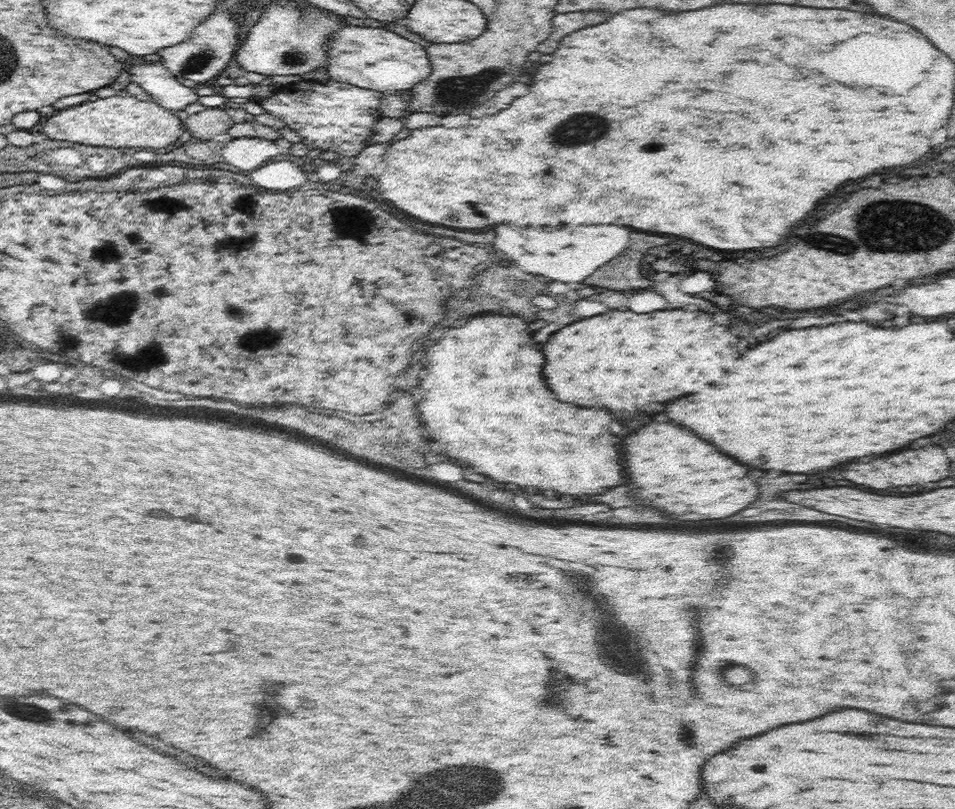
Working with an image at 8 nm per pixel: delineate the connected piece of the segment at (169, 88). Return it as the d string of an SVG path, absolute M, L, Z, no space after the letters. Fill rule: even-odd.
M130 58L125 64L132 82L139 84L156 104L176 113L185 106L198 102L198 96L193 89L180 84L169 70L161 63ZM136 60L136 62L134 62Z

